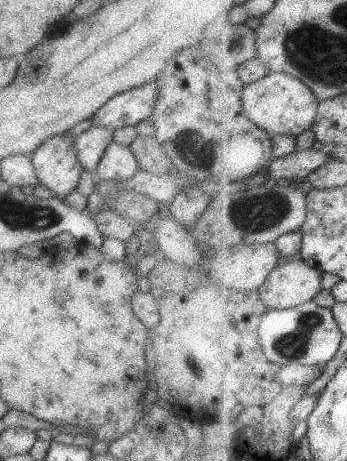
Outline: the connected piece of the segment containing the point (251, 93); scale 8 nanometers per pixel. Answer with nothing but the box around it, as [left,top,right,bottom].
[242,73,319,135]

